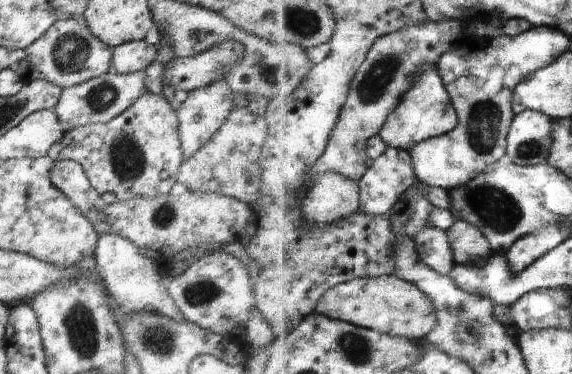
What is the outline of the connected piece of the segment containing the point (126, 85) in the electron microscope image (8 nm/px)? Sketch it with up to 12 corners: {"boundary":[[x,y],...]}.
{"boundary":[[145,71],[62,89],[65,132],[104,124],[147,92]]}

